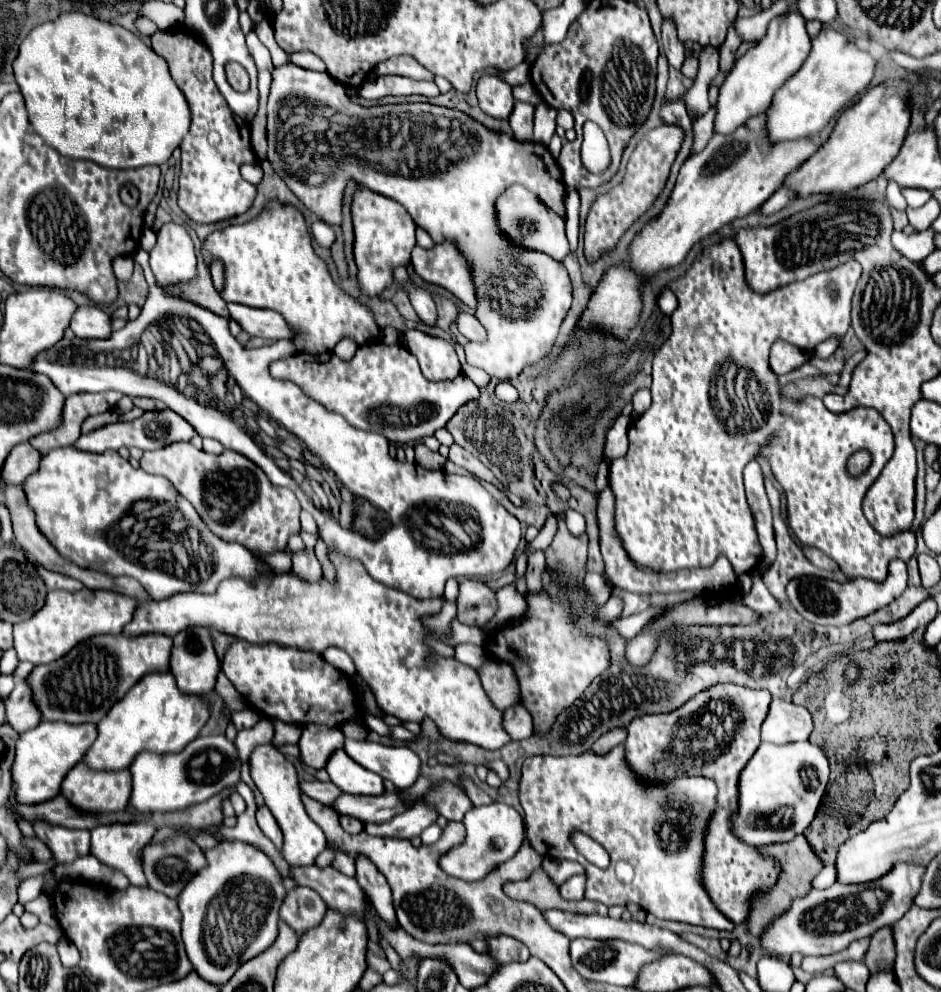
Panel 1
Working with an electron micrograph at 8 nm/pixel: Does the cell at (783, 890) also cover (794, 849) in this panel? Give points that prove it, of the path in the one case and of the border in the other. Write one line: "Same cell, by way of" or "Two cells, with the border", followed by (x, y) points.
Same cell, by way of (786, 877)

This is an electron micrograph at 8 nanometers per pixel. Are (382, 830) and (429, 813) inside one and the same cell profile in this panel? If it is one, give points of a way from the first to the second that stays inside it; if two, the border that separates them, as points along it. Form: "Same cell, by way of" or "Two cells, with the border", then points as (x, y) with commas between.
Same cell, by way of (405, 821)

